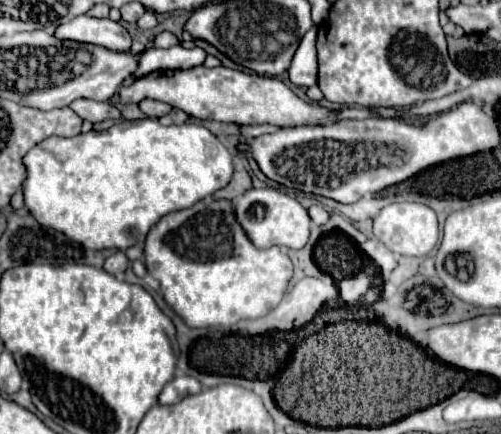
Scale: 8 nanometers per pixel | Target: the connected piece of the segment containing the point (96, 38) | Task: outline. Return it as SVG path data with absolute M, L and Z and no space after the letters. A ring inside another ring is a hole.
M77 16L67 24L61 24L55 28L57 40L75 40L75 42L87 42L105 46L109 50L129 50L131 48L131 36L127 30L109 18L99 20L91 16Z

